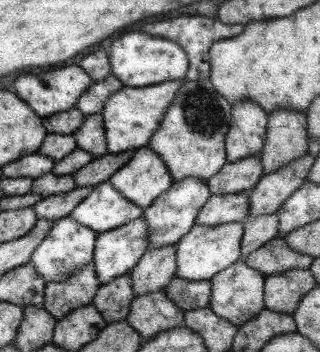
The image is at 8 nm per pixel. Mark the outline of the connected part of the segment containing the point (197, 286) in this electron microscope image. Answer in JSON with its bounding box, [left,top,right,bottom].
[163,277,210,312]

